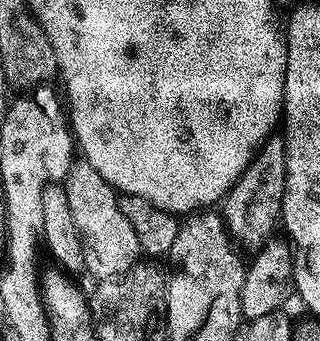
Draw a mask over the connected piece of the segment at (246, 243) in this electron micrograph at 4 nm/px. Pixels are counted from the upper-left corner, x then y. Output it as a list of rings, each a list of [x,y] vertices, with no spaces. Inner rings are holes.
[[[281,135],[268,137],[223,202],[223,216],[229,227],[229,236],[242,250],[262,249],[276,234],[273,232],[279,229],[286,179],[285,138]]]

